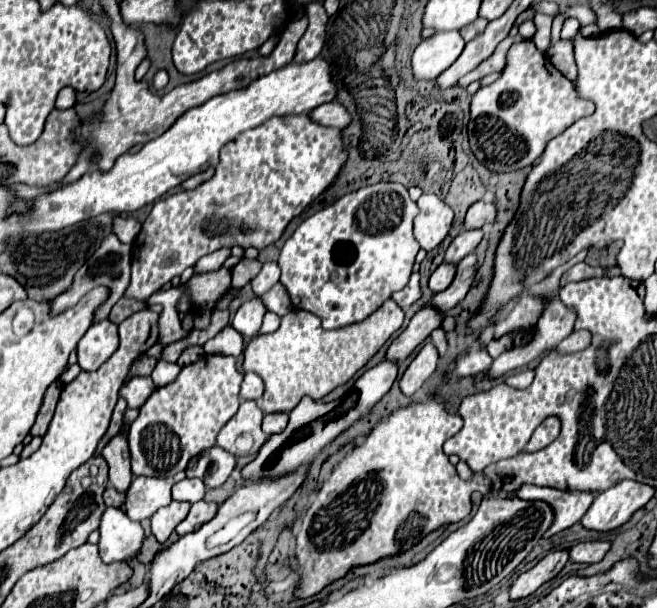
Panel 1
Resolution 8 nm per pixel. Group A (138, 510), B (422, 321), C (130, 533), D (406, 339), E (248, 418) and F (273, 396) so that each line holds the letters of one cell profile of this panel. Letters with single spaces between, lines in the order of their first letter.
A
B D
C
E
F

